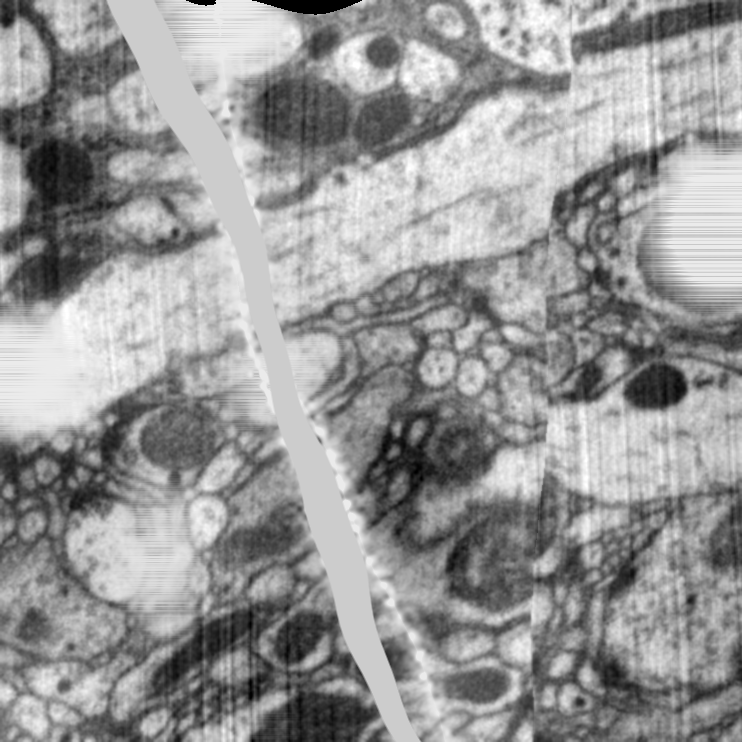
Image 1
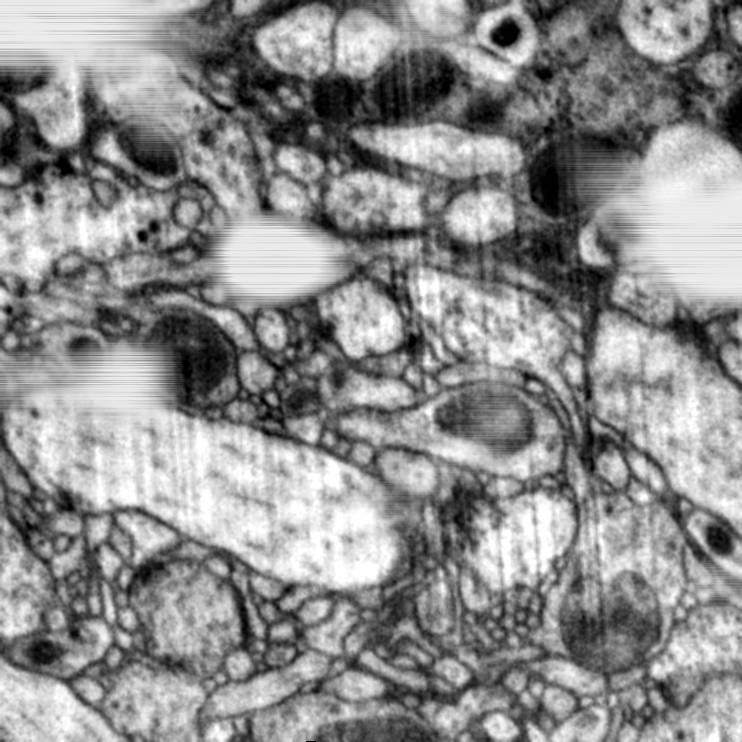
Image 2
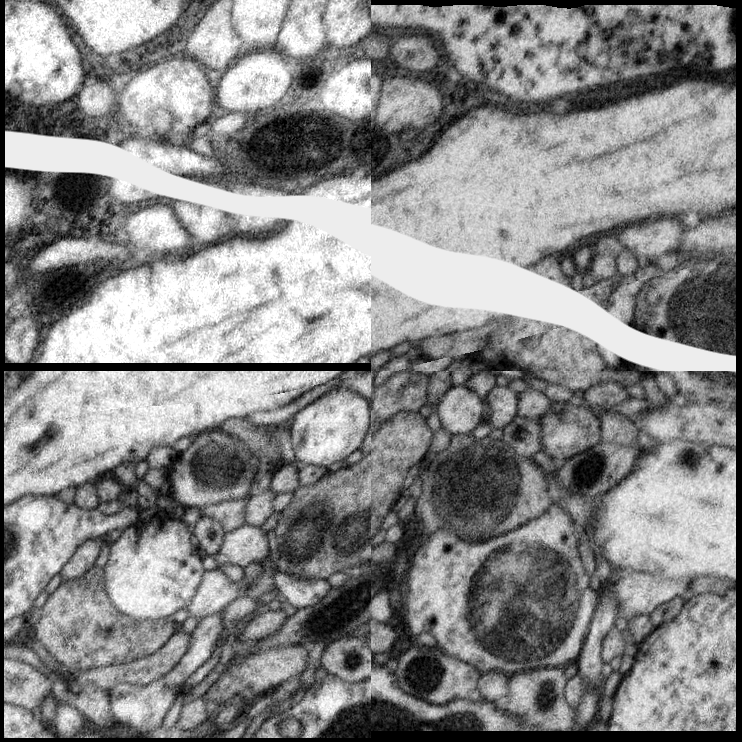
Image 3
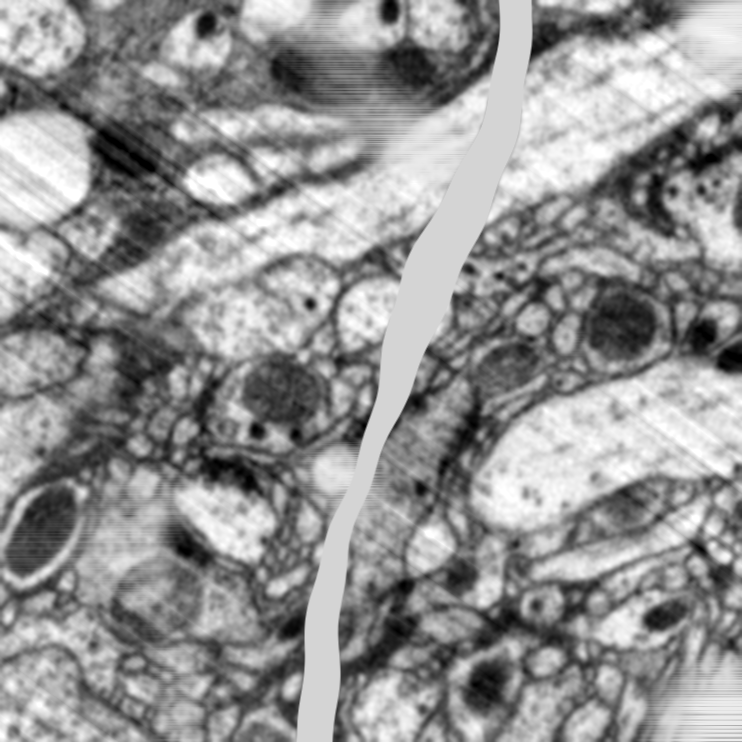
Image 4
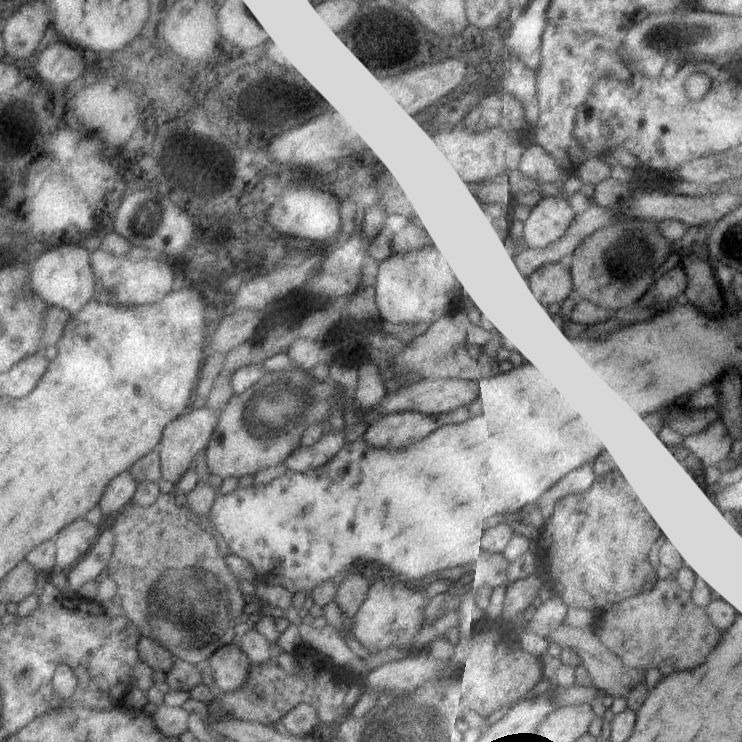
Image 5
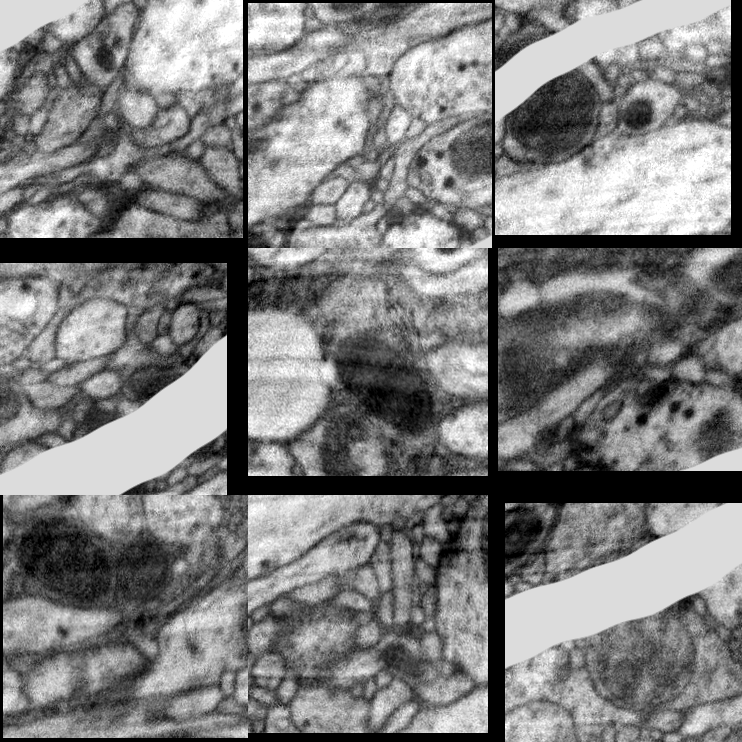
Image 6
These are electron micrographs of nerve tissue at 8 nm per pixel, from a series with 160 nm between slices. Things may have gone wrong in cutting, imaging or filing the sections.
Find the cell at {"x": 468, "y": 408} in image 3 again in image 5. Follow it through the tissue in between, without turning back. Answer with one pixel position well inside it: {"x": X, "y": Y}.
{"x": 551, "y": 217}

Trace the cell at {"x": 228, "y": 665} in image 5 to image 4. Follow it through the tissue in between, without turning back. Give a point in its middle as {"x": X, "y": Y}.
{"x": 222, "y": 722}

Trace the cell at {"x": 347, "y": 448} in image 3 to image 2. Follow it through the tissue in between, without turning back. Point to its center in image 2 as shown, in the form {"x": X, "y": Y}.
{"x": 360, "y": 314}

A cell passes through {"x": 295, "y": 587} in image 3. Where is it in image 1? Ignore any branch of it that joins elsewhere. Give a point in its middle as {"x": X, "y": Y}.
{"x": 273, "y": 586}

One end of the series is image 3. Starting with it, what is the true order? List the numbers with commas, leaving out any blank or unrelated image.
3, 1, 4, 6, 2, 5

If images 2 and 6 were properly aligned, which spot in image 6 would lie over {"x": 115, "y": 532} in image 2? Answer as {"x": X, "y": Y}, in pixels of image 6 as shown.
{"x": 379, "y": 537}

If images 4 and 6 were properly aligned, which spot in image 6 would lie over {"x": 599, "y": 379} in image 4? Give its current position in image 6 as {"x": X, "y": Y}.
{"x": 528, "y": 167}

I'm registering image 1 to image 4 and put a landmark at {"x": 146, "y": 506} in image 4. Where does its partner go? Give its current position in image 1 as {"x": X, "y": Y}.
{"x": 45, "y": 531}

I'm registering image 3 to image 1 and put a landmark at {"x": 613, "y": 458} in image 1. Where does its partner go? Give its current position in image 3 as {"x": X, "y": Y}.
{"x": 627, "y": 543}

